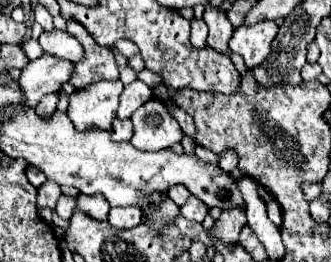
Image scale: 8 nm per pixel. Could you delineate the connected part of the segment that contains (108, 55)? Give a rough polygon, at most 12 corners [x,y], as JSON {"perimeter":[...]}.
{"perimeter":[[67,20],[67,32],[85,48],[73,64],[71,86],[117,80],[111,48],[101,48],[85,26]]}

